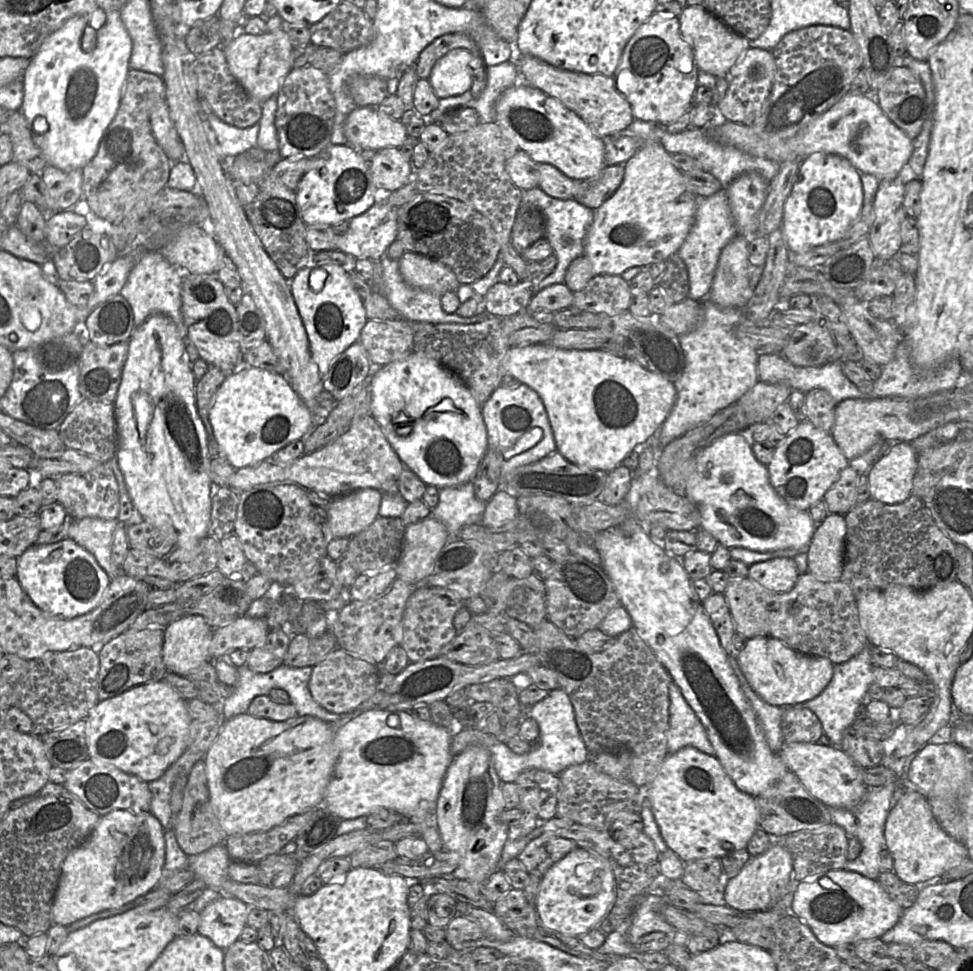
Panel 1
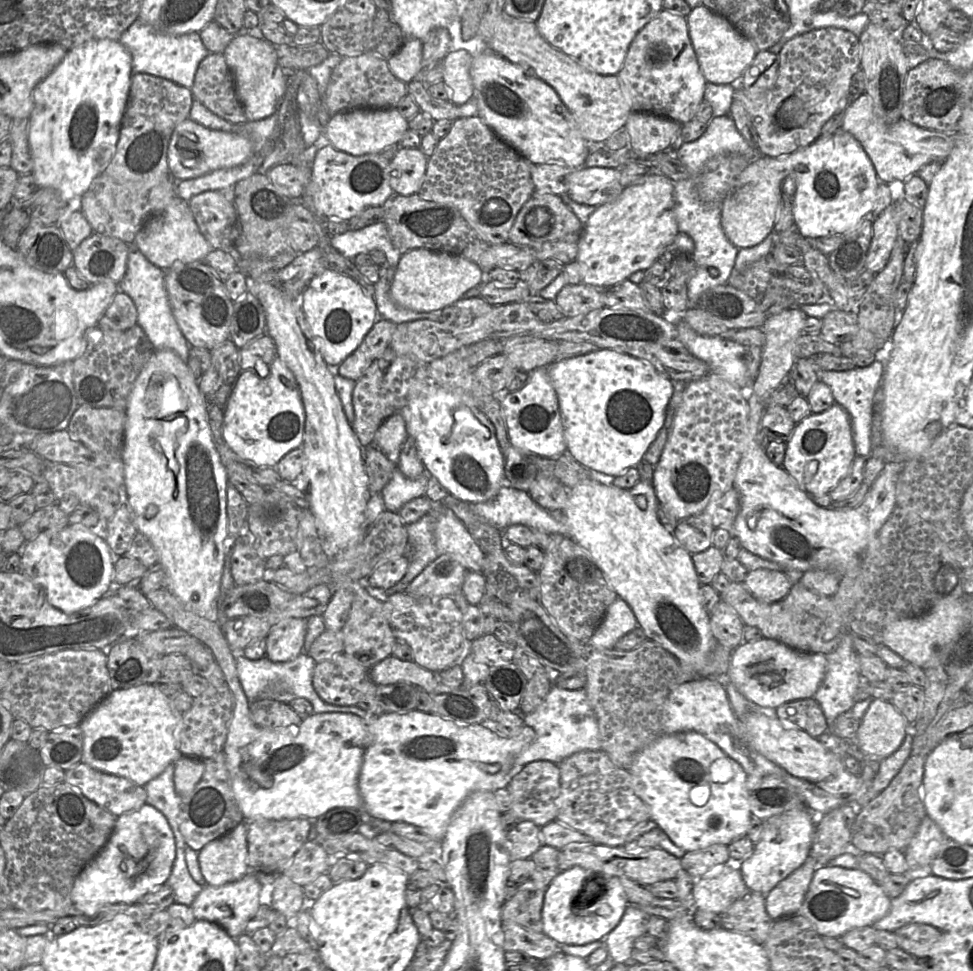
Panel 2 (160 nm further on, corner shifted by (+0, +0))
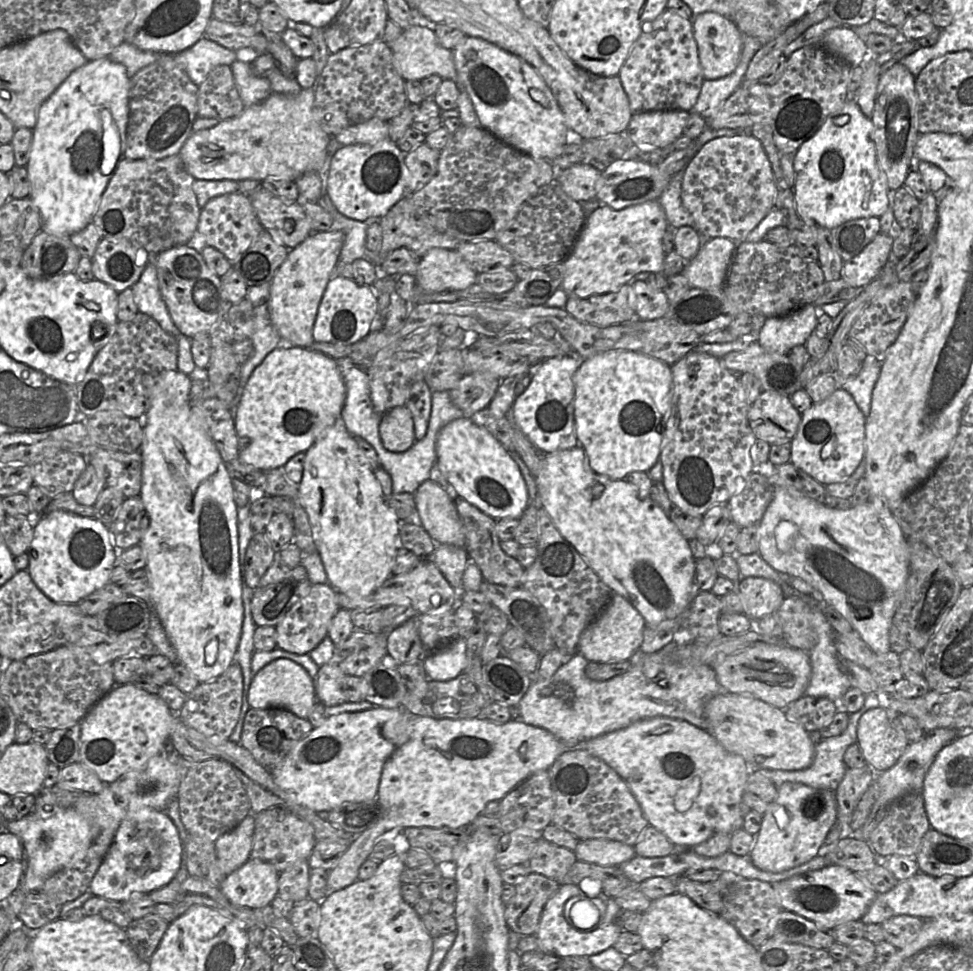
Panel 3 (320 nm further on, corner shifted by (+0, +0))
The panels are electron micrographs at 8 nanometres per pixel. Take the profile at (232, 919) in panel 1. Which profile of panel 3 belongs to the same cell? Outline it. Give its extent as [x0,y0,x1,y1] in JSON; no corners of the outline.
[219,857,279,908]

